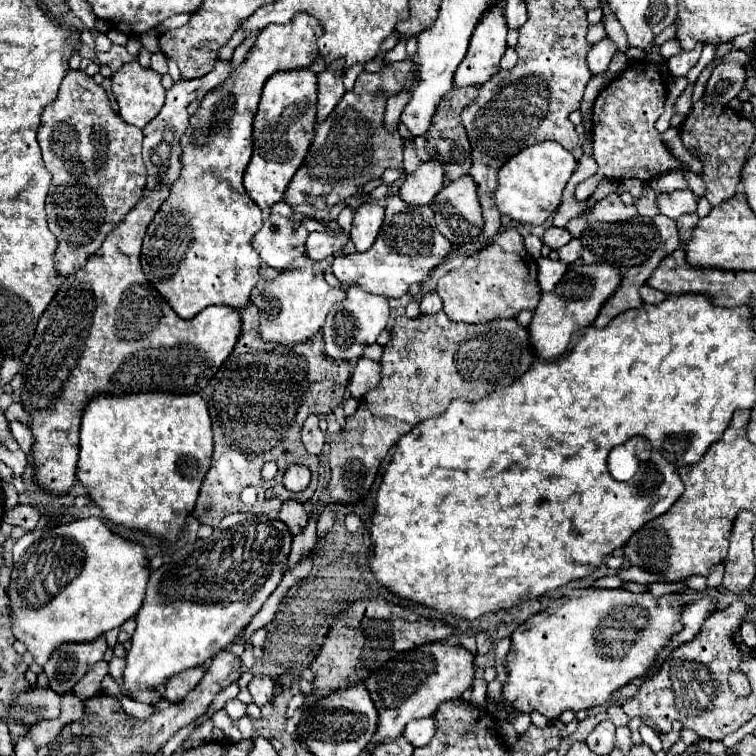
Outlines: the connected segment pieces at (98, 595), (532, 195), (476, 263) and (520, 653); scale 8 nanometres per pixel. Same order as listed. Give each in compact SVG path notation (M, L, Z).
M98 517L28 531L14 543L12 555L14 555L12 581L10 581L10 601L14 619L12 633L18 641L22 641L28 647L28 651L34 655L34 661L40 667L50 659L56 647L64 643L94 641L106 631L116 629L124 621L132 619L142 607L146 595L146 583L150 577L144 545L112 533Z
M542 141L522 149L498 171L496 205L502 215L512 217L518 223L542 225L562 203L562 191L576 171L576 157L556 141Z
M514 227L500 233L480 253L468 257L462 267L444 275L436 289L444 303L444 313L456 323L486 323L516 317L522 309L534 309L542 295L536 281L536 261L526 253L524 237Z
M574 589L570 595L552 601L542 613L532 615L510 635L512 645L506 655L508 681L502 685L502 701L506 707L532 713L538 711L554 721L564 711L592 709L606 703L608 697L620 687L628 685L634 677L644 675L656 661L658 653L674 633L682 629L680 613L684 603L678 595L654 597L650 593L630 593L626 589Z

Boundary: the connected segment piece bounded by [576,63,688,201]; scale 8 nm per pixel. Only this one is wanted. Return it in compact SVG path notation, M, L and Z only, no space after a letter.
M630 63L612 83L608 83L596 97L592 109L592 149L598 171L588 181L576 187L576 199L588 199L602 179L650 181L660 173L674 169L688 169L664 145L662 135L654 129L666 101L666 85L660 69L654 63Z

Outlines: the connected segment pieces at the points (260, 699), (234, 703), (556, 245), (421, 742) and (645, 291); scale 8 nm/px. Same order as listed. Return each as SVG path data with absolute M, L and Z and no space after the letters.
M254 675L254 679L248 685L248 691L254 697L254 703L258 707L262 707L264 703L268 703L272 699L272 691L274 691L274 681L268 675Z
M232 699L226 703L226 713L232 717L232 721L238 721L242 715L246 715L246 705L238 699Z
M548 227L542 241L550 247L550 249L560 249L562 245L570 243L572 241L572 235L566 231L566 229L560 229L560 227Z
M426 717L426 719L418 719L406 725L404 737L414 745L414 747L424 747L430 743L432 735L436 733L436 719L434 717Z
M648 285L640 287L640 295L642 295L642 301L644 301L644 303L662 303L662 301L666 299L666 293L656 291L656 289L648 287Z

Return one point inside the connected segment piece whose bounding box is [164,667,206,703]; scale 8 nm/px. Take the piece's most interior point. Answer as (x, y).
(176, 689)

